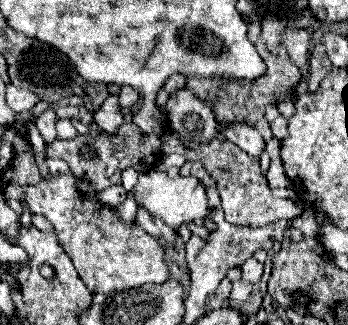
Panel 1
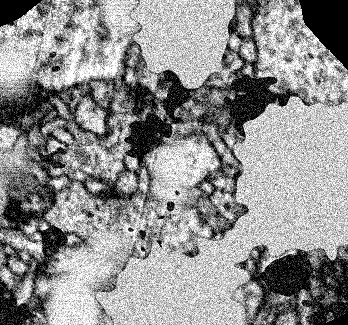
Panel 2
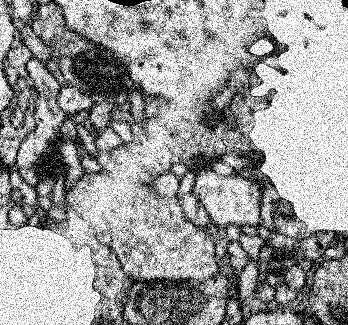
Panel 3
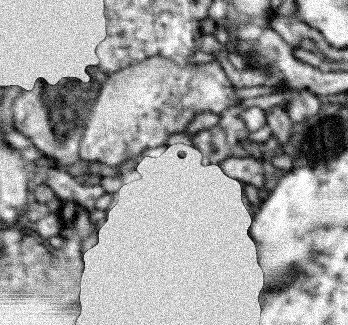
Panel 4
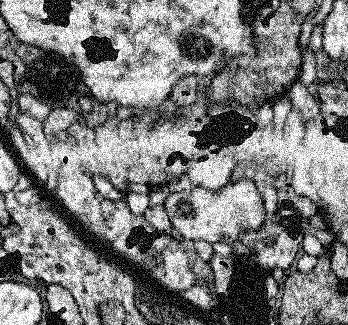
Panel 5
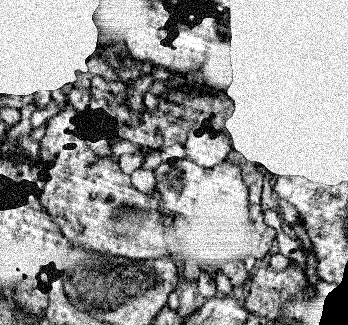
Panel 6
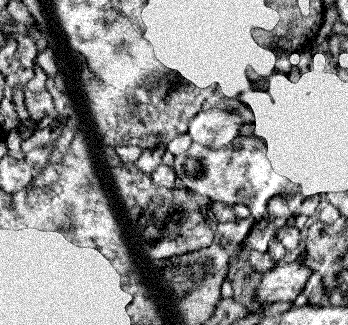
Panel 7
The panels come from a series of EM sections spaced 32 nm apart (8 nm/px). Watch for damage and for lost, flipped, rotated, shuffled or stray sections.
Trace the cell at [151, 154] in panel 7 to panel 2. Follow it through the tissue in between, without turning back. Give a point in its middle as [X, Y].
[128, 184]

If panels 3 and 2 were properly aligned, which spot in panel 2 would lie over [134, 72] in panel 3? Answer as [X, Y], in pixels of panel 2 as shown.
[41, 80]

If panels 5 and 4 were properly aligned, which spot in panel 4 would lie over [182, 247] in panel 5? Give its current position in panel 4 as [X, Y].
[120, 166]

